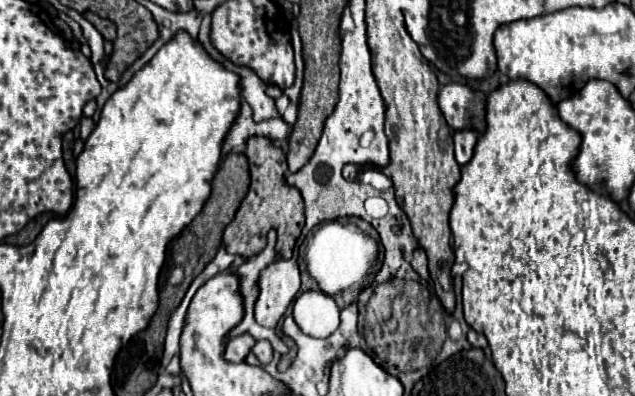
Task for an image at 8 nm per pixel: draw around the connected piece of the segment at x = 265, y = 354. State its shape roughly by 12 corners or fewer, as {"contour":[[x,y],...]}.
{"contour":[[258,340],[252,354],[266,364],[272,360],[272,346],[268,340]]}

